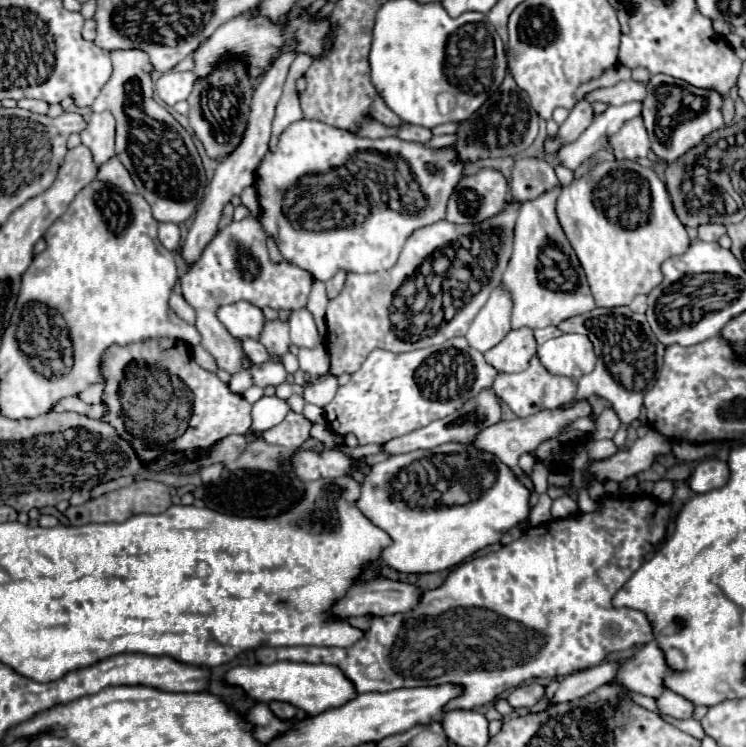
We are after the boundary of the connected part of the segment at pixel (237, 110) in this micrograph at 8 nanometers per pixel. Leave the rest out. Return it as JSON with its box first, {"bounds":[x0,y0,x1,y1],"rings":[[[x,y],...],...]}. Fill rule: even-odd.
{"bounds":[187,63,255,161],"rings":[[[229,63],[229,67],[213,71],[209,79],[195,79],[193,91],[187,99],[189,103],[187,119],[211,159],[217,161],[225,159],[225,155],[233,153],[237,149],[237,143],[241,143],[241,135],[245,133],[245,123],[251,107],[253,89],[255,89],[253,79],[245,75],[245,67],[241,67],[241,63]]]}

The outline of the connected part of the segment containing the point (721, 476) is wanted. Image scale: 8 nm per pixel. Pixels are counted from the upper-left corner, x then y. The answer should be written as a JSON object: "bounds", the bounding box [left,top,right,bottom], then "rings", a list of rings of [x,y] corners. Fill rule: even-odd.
{"bounds":[689,459,729,493],"rings":[[[705,459],[695,467],[689,485],[691,485],[691,489],[695,493],[707,493],[707,491],[723,487],[727,483],[727,479],[729,479],[727,461]]]}

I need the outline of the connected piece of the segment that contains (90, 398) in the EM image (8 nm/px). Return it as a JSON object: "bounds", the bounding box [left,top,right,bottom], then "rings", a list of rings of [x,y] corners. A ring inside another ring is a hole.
{"bounds":[79,383,105,403],"rings":[[[95,383],[95,385],[91,385],[85,393],[81,393],[79,397],[81,397],[83,401],[87,401],[87,403],[97,403],[97,401],[103,397],[103,389],[105,389],[105,383]]]}

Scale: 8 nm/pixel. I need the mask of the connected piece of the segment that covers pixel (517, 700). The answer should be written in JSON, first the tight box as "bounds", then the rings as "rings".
{"bounds":[509,683,545,709],"rings":[[[531,683],[531,685],[523,685],[523,687],[517,687],[513,689],[513,693],[509,695],[509,703],[513,709],[517,707],[535,707],[541,699],[545,697],[545,685],[539,685],[539,683]]]}

